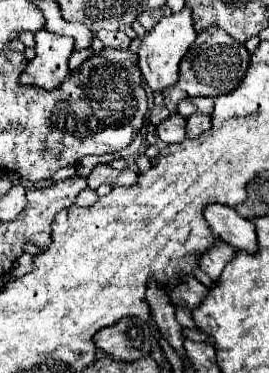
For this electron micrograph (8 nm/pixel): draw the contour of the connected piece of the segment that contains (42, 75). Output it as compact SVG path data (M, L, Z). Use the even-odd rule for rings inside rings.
M40 30L38 34L34 34L34 40L36 58L30 60L30 64L22 72L22 84L38 84L52 90L66 80L66 74L70 74L68 58L74 50L74 38Z

